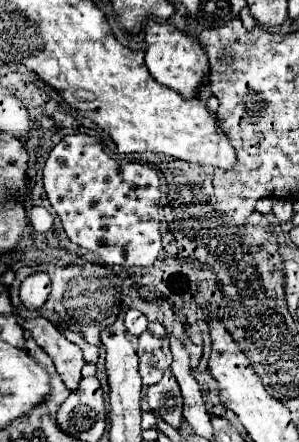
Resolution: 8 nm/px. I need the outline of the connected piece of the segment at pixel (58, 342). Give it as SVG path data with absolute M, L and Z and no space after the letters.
M33 318L25 324L25 330L31 332L33 340L49 354L65 386L75 392L81 382L81 368L85 366L81 350L71 344L49 320Z

